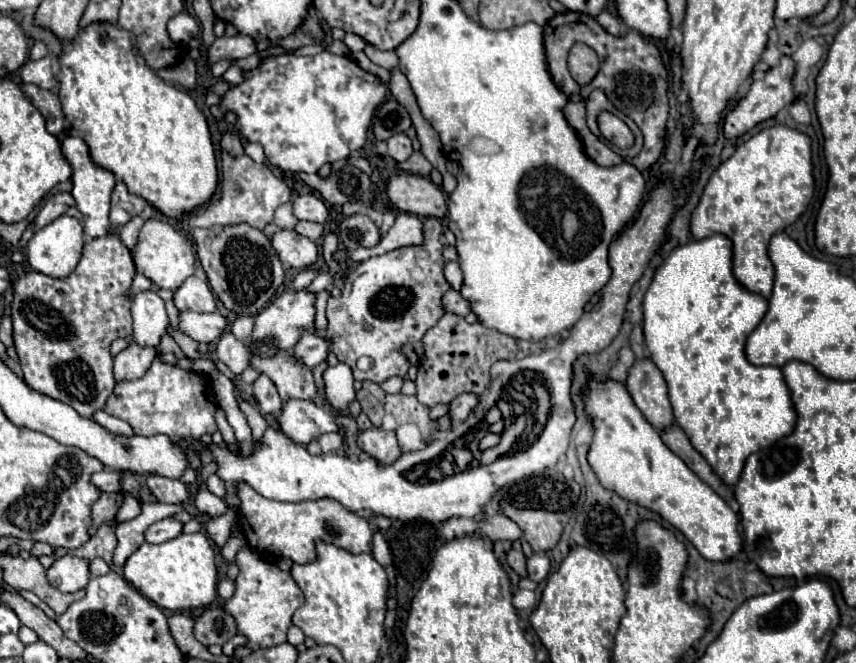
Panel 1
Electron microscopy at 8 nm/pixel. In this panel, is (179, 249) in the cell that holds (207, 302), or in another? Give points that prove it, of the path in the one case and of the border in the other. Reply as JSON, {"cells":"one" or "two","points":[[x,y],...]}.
{"cells":"two","points":[[174,291],[178,290],[183,285],[183,282],[185,282],[185,280],[189,276],[192,276],[194,274],[194,265],[196,264],[197,260]]}

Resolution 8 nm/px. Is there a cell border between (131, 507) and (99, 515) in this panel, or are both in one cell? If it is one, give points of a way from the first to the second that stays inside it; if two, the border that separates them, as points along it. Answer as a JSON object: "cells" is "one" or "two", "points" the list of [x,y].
{"cells":"two","points":[[116,521],[116,515],[119,511],[120,505],[123,503],[124,495]]}

